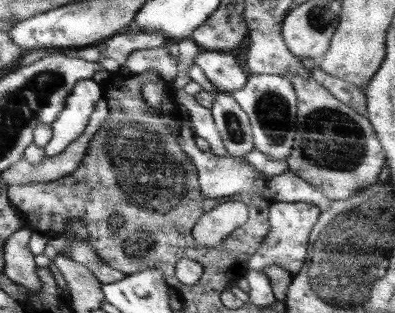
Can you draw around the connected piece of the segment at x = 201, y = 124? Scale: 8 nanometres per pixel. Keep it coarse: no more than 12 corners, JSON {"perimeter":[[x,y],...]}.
{"perimeter":[[174,90],[187,108],[195,137],[204,138],[215,155],[227,155],[210,109],[193,96]]}

